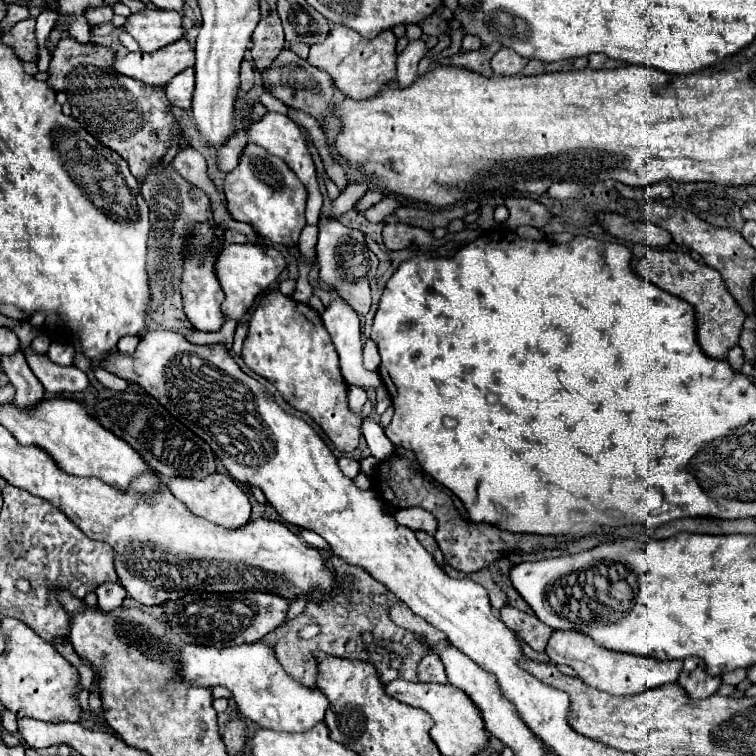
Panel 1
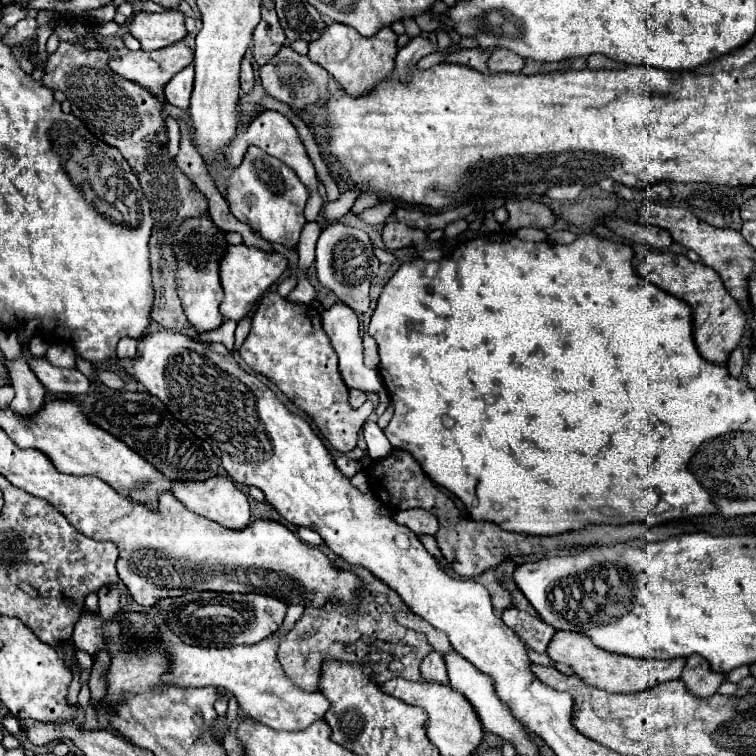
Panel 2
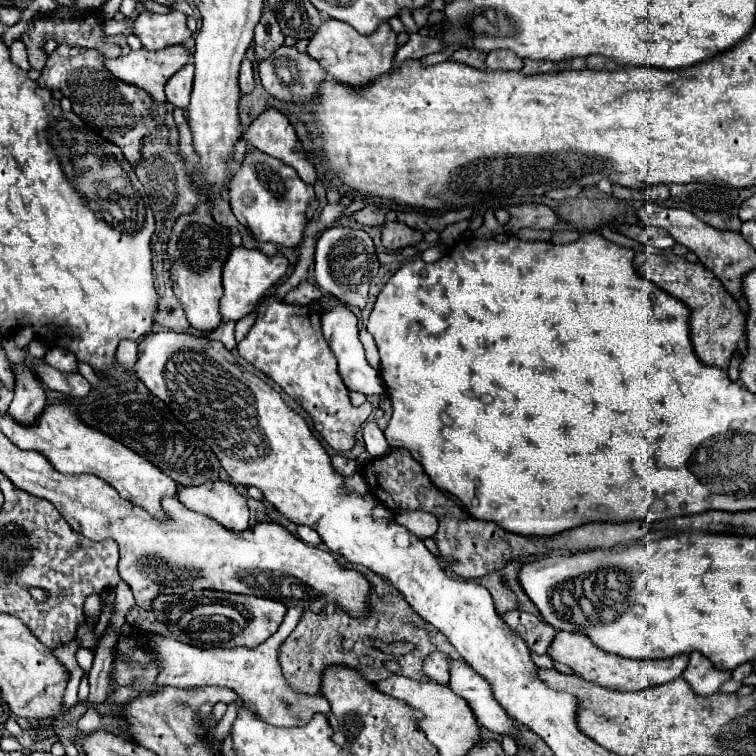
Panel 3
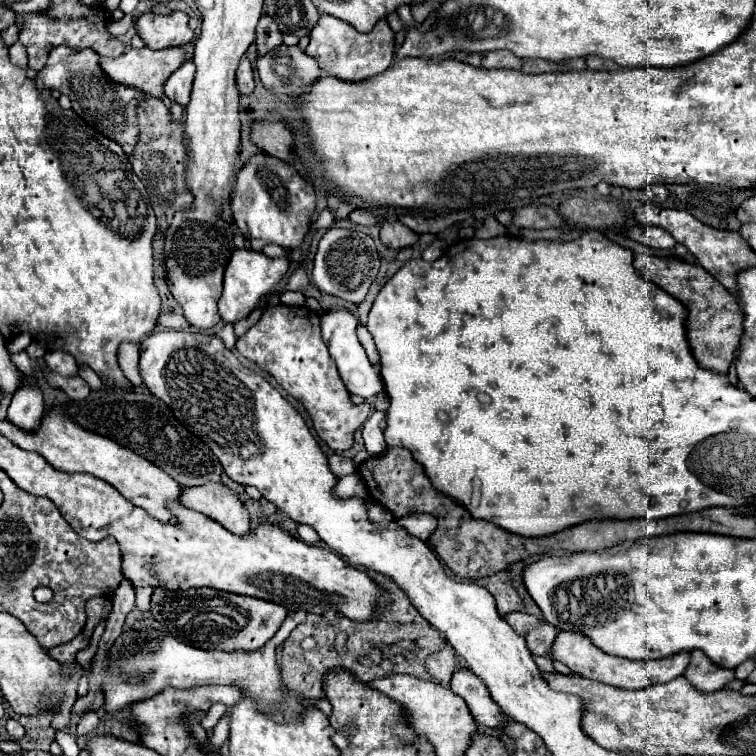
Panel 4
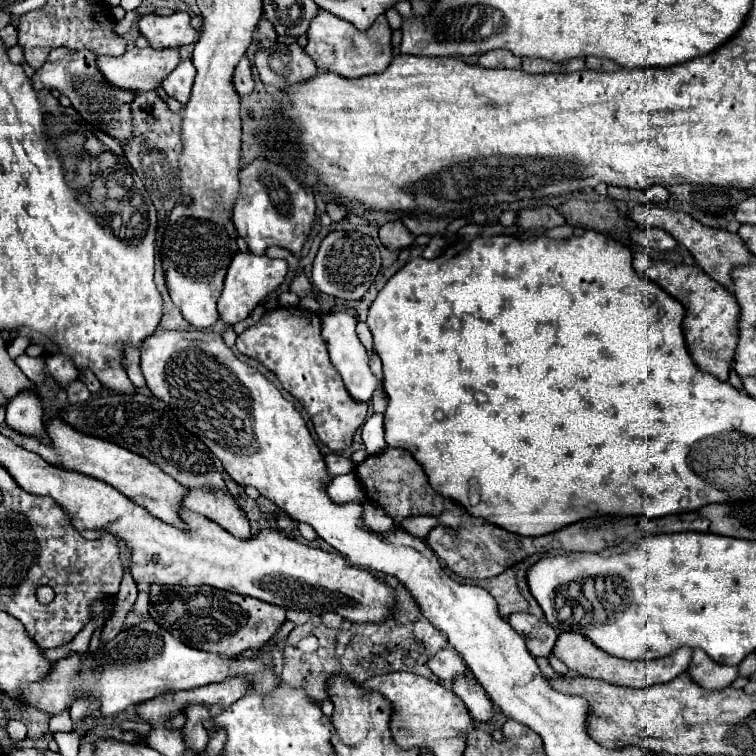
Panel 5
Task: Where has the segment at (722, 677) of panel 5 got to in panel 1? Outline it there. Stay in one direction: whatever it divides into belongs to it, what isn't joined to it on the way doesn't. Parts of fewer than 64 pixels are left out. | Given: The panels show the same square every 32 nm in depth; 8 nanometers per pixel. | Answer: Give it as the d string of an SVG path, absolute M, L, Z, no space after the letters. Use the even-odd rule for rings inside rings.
M684 660L684 666L676 680L676 684L682 686L686 694L694 700L716 694L720 682L722 680L716 676L704 676L704 668L700 668L700 660Z

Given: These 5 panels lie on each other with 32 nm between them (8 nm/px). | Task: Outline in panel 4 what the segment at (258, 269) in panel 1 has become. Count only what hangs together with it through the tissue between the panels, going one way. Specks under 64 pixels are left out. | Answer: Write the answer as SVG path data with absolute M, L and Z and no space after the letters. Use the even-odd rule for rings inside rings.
M234 250L226 270L224 270L224 294L218 300L218 310L224 322L238 322L242 318L246 318L256 304L262 300L262 296L266 296L288 272L288 258L268 258L262 252L252 252L252 250Z

